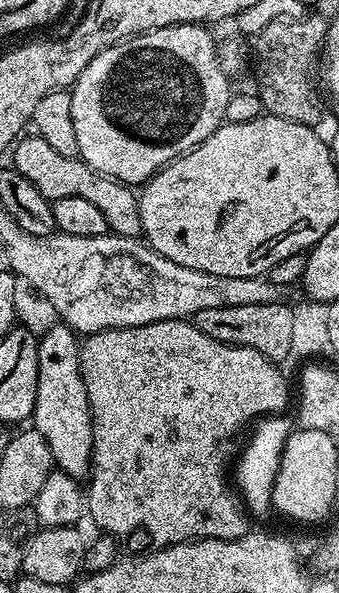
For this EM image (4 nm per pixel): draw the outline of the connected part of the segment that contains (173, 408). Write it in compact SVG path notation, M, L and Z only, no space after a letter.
M190 320L158 321L141 327L125 327L124 329L102 329L96 333L86 334L79 347L81 375L85 383L85 391L91 408L91 426L93 427L93 451L91 452L91 486L85 489L85 509L102 532L115 538L120 546L128 549L131 555L156 553L158 549L167 549L170 545L179 545L182 541L201 541L204 537L216 537L222 541L236 541L249 532L249 514L240 495L229 484L229 470L233 465L236 452L235 436L243 429L246 421L254 422L264 415L279 415L287 405L287 381L276 362L271 361L261 351L253 351L249 347L221 343L209 335L205 335Z

